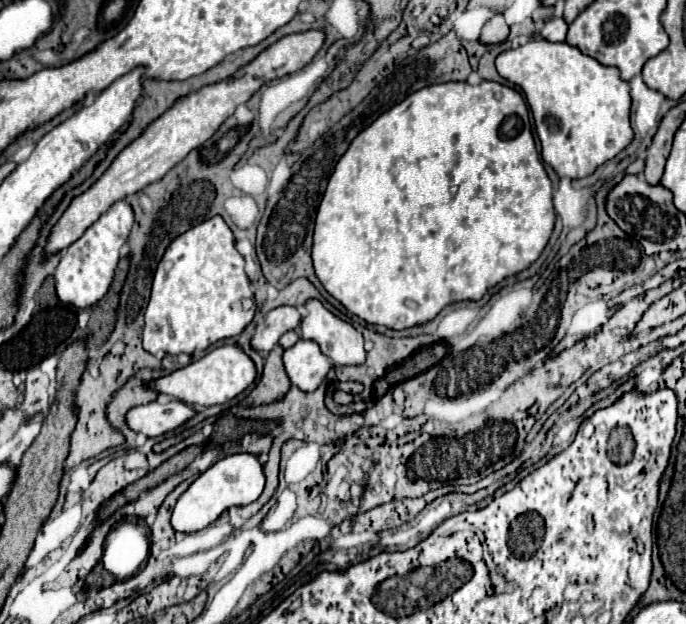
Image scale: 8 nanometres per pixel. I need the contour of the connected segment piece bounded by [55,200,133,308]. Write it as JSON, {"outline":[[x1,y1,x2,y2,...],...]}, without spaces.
{"outline":[[119,200,93,226,89,226,77,242,73,242,61,254,59,266,55,270,55,288,61,302,73,304,77,308,87,308,105,296,119,262,121,246,127,242,131,226,133,226,131,206,125,200]]}

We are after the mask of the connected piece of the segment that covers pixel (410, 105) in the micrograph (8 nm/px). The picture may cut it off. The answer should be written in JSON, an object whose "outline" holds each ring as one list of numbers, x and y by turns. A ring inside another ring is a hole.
{"outline":[[483,80,477,86,467,82,443,82,425,86,403,102,395,104,387,112,383,112,377,120,373,120,367,128,363,128,355,140,349,144,347,152,335,164,335,170,329,178,327,190,317,210,315,232,313,232,313,266,315,274,321,280,323,288,337,298,351,314,357,314,369,324,383,324,389,328,409,328,415,324,423,324,435,318,445,306,459,300,479,300,491,286,499,284,503,278,519,274,529,264,533,264,547,240,553,232,555,210,551,202,551,180,539,160,531,122,529,108,523,96,513,88,499,82]]}

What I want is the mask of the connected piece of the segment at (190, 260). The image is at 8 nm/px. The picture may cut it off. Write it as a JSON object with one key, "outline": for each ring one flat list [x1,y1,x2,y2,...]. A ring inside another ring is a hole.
{"outline":[[221,216,203,220,201,224,191,226,185,234,177,236,167,246,153,276,151,298,145,310,143,348,151,354,193,354,195,350,205,350,219,340,241,334,255,314,255,298,243,264,243,256,235,250,233,232]]}

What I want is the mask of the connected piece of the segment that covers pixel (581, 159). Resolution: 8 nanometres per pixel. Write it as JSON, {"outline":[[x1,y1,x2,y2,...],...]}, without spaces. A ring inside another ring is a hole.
{"outline":[[531,38,529,42,505,50,497,56,497,72,511,84,523,88,529,108,535,120,535,132,541,140,543,160,559,174,567,178,583,178,591,174,599,164,617,156,633,138,629,126,629,84,621,80,615,66,603,66,595,58,583,54,577,46,567,42,549,42,545,38]]}

